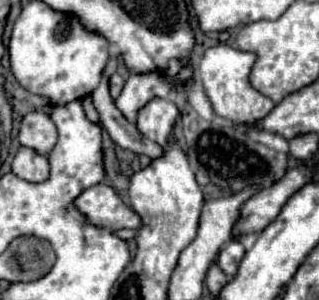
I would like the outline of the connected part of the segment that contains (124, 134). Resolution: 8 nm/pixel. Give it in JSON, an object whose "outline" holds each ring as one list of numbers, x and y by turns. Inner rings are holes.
{"outline":[[110,59,100,85,90,95,92,105,100,115,100,123,102,123,102,127,106,129,106,133,110,135,110,139,116,145,120,145,124,149,130,149,130,151,134,151,138,155,146,155,150,159,158,159,160,155,164,155,164,149,158,143,154,143,154,141,146,139,144,135,140,135,136,131,136,127,130,125,122,117,122,113,118,113,118,109,114,105,114,99,110,97,110,91,108,91,108,79,110,79,110,75,114,71,116,71,116,59]]}

